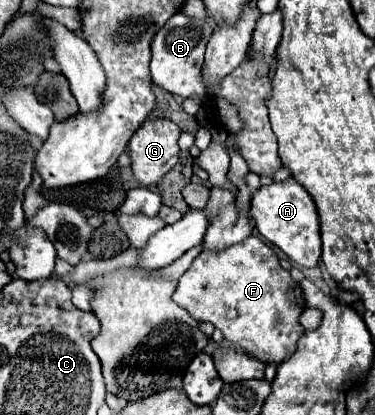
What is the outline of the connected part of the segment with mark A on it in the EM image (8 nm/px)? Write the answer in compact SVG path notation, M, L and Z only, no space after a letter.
M293 177L285 181L275 181L271 185L263 185L253 193L251 199L251 217L259 233L277 245L291 261L301 267L317 267L321 259L321 231L319 231L319 215L313 197L301 187Z

